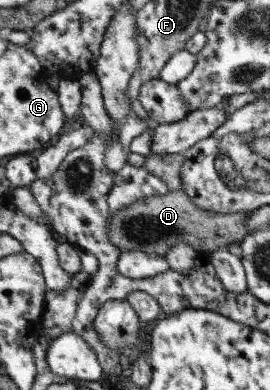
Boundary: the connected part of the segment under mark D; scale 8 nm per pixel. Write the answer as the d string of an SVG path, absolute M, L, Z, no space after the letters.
M182 190L167 191L164 195L153 195L139 199L119 213L109 217L109 240L123 251L141 250L147 254L164 254L173 243L186 240L193 248L202 248L204 256L225 248L231 242L240 242L247 234L245 217L248 212L219 214L197 208Z

